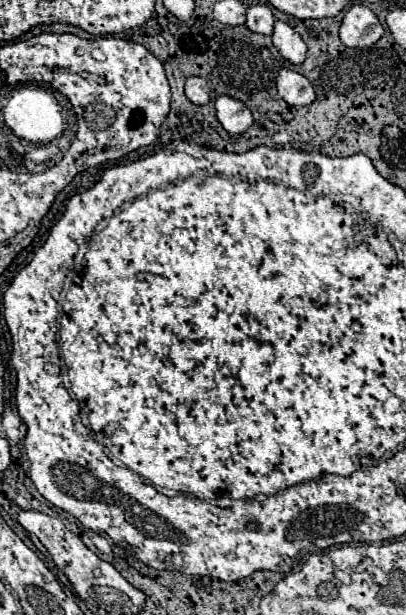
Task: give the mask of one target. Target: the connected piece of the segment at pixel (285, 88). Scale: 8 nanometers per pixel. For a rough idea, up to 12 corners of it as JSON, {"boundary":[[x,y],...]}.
{"boundary":[[282,68],[276,88],[290,106],[314,102],[310,82]]}

